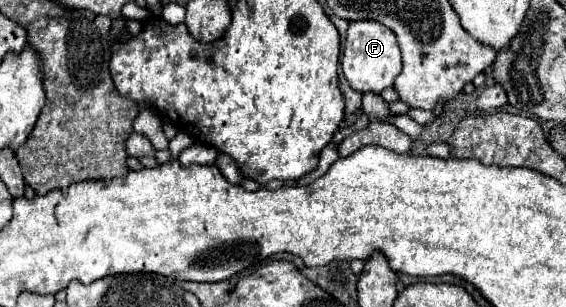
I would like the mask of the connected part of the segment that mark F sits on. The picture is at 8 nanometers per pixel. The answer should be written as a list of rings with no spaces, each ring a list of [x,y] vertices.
[[[351,21],[345,39],[341,69],[355,91],[381,95],[387,87],[393,87],[395,77],[401,73],[401,51],[395,33],[377,21]]]

